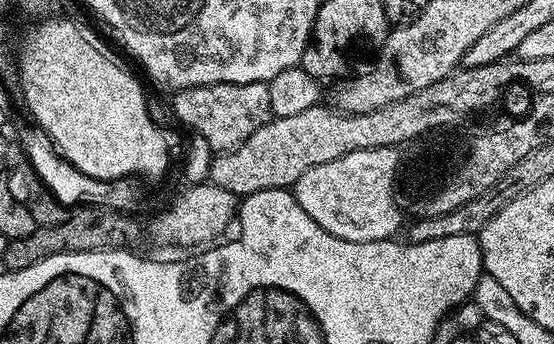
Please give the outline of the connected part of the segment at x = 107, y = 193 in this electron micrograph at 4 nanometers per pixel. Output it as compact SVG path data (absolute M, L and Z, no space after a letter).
M35 122L27 123L20 128L18 143L22 146L26 158L30 158L30 166L34 166L40 181L54 194L54 198L58 198L58 202L64 204L65 208L69 210L77 206L109 208L115 212L127 213L132 210L128 208L134 207L139 202L140 192L136 189L135 179L99 180L82 174L82 170L78 170L70 162L66 162L66 158L60 156L60 151L56 149L50 134L46 134L46 130L42 130Z

